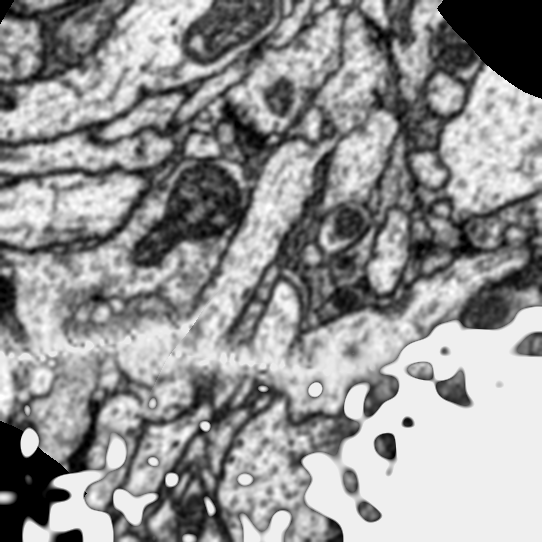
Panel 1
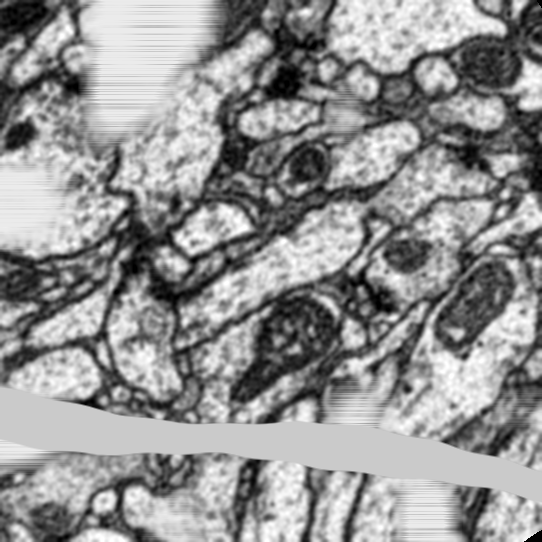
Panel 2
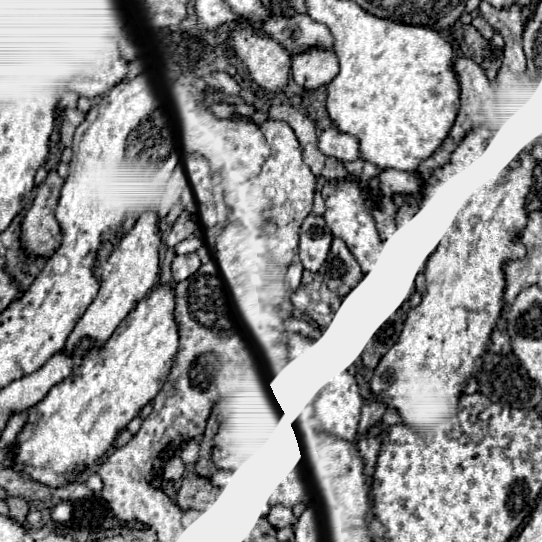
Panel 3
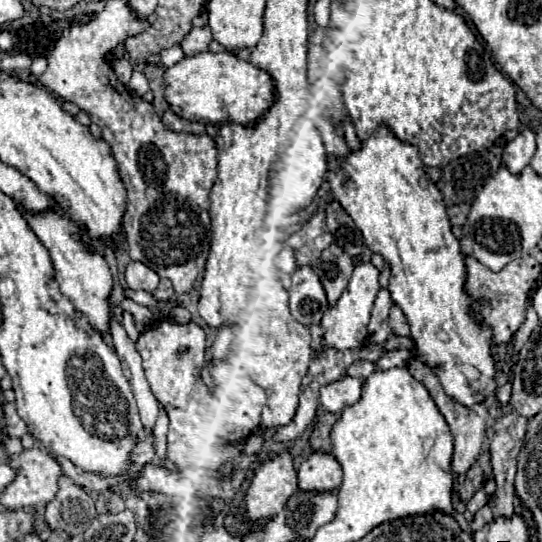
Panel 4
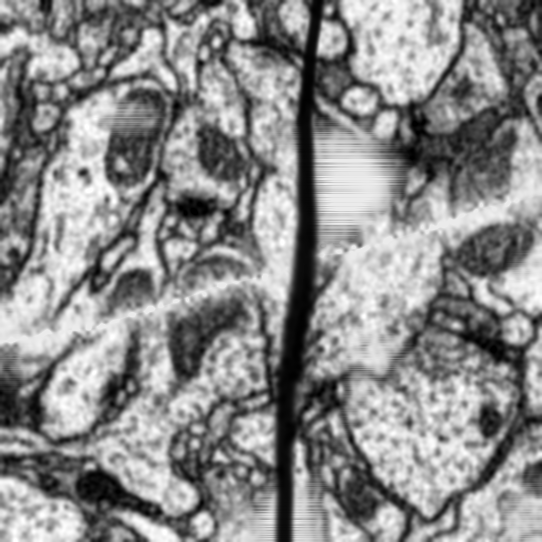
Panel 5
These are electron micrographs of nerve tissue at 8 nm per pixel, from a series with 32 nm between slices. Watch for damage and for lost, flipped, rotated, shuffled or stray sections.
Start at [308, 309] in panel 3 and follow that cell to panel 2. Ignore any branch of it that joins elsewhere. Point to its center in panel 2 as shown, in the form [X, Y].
[238, 182]

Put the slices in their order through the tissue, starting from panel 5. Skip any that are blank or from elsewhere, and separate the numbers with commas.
5, 2, 1, 4, 3

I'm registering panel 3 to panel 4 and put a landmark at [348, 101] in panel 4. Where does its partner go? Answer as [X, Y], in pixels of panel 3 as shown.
[383, 462]

